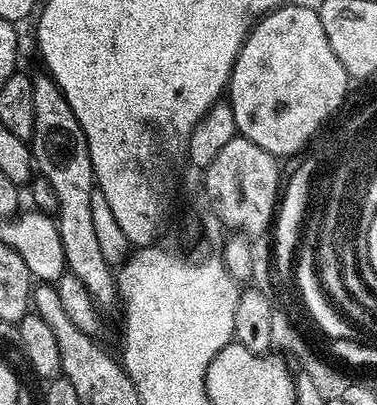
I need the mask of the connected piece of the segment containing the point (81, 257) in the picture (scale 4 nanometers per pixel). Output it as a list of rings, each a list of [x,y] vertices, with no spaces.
[[[41,73],[33,75],[34,135],[29,138],[28,145],[37,173],[51,185],[58,201],[56,225],[62,241],[64,266],[80,279],[95,301],[113,299],[116,294],[116,274],[100,253],[92,228],[92,196],[96,191],[96,183],[86,137],[62,89],[49,73]]]

